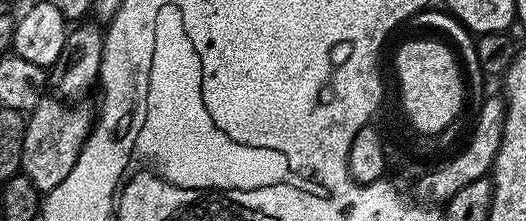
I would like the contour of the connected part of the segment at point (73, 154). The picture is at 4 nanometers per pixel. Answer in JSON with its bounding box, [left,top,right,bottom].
[21,98,92,194]

